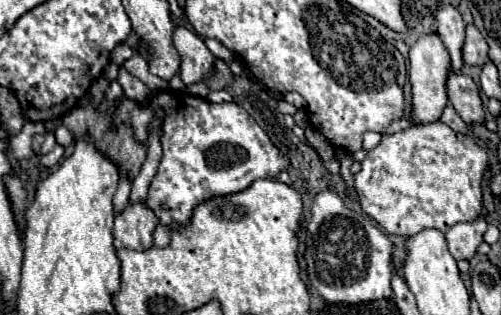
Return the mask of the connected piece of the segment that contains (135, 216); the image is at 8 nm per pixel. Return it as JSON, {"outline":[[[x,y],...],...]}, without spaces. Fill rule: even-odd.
{"outline":[[[145,203],[127,205],[121,215],[115,217],[113,225],[113,245],[115,249],[135,249],[147,251],[153,247],[153,229],[157,227],[157,217]]]}

